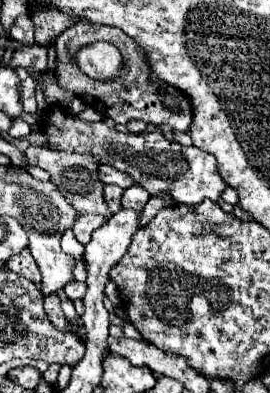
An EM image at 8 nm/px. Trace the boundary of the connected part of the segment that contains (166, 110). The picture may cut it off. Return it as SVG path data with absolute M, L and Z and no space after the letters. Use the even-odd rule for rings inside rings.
M78 21L74 27L60 33L58 43L56 43L54 77L56 77L58 87L72 91L86 105L90 105L98 113L102 111L104 115L108 115L116 123L128 123L128 121L140 119L144 123L152 123L152 125L162 125L164 123L164 125L170 125L174 131L190 133L190 125L192 125L194 115L192 115L192 103L190 103L188 95L180 93L180 89L172 89L172 85L168 85L168 83L152 79L146 53L122 29L102 27L102 25L92 25L92 23ZM94 41L108 41L108 43L112 43L112 45L116 45L120 49L120 53L124 57L122 75L118 75L112 81L96 81L96 79L88 77L86 73L82 73L78 69L78 65L74 61L76 51L80 51L82 47L86 47L86 45L90 45Z

